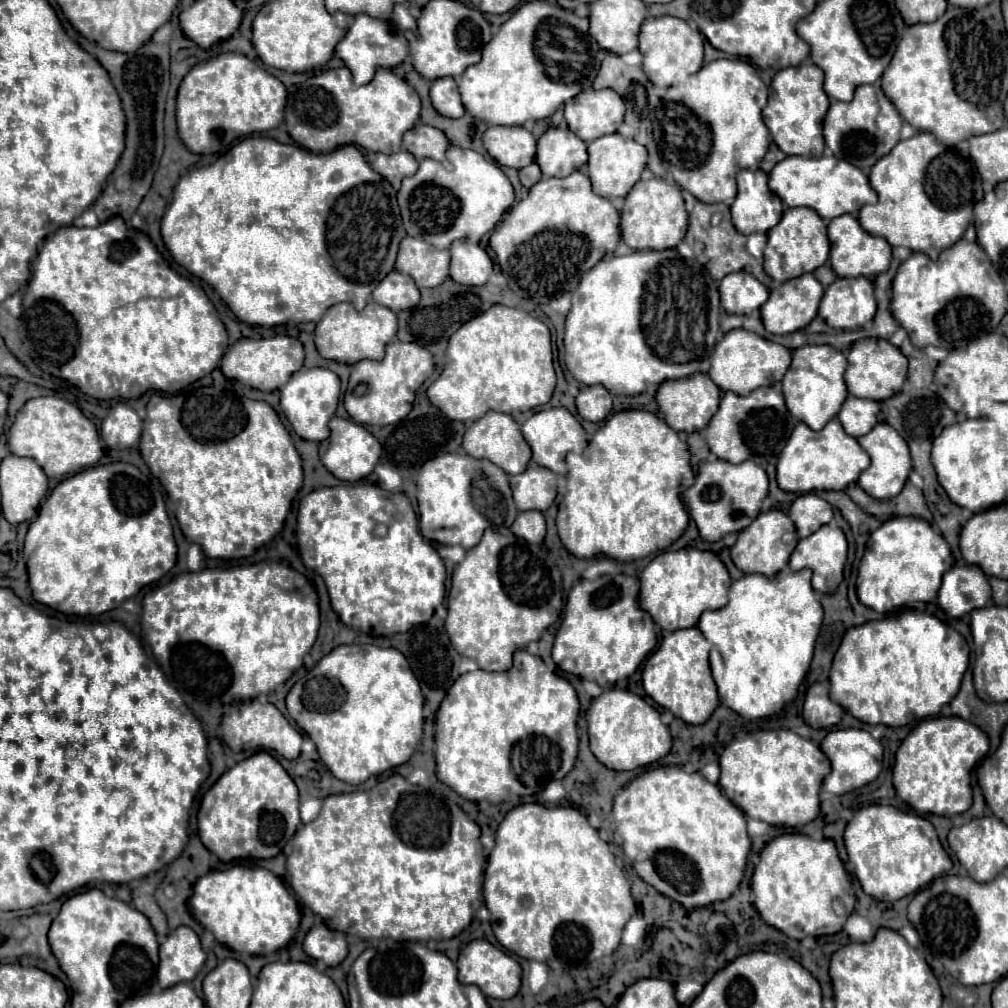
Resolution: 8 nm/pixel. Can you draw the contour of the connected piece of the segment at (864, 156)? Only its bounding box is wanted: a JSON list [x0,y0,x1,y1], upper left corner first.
[823,85,901,171]

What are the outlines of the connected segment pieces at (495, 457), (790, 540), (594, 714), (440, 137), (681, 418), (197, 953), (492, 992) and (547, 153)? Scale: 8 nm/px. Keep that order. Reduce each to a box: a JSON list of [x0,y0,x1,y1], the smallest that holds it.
[[463,411,531,475],[731,509,799,577],[587,689,671,771],[403,125,449,161],[657,373,721,433],[159,927,205,989],[457,939,521,999],[535,127,587,177]]

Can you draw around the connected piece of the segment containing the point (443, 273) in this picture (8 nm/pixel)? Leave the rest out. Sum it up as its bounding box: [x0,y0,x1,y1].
[395,237,449,287]

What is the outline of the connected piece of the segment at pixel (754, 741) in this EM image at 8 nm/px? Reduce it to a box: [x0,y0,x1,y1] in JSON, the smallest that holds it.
[719,729,831,827]

